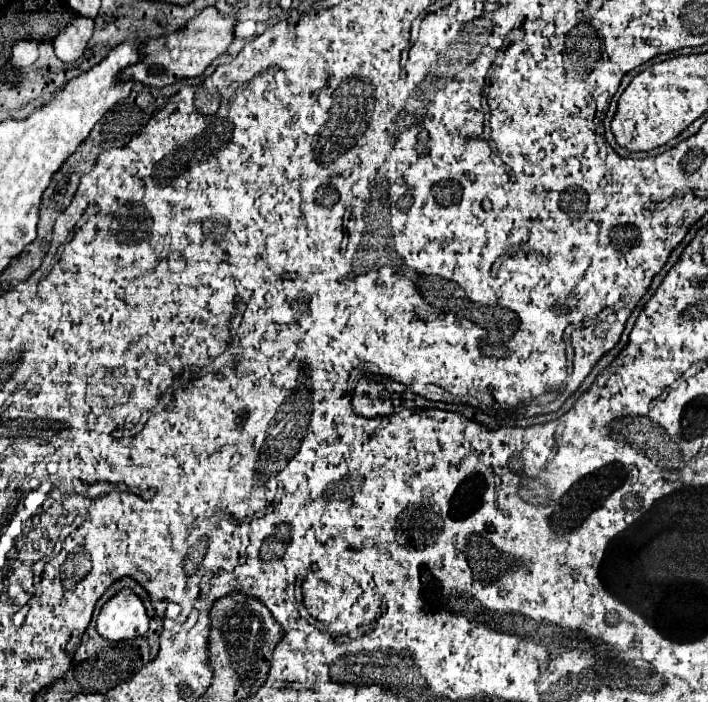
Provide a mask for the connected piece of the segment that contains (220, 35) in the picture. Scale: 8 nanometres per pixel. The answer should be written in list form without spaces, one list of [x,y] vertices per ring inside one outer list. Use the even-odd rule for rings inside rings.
[[[206,8],[206,10],[202,10],[202,14],[198,18],[190,20],[190,24],[186,24],[184,30],[174,32],[170,36],[160,36],[158,40],[150,40],[146,44],[146,48],[140,50],[140,54],[142,54],[140,60],[136,64],[124,68],[118,78],[134,80],[144,86],[164,88],[178,80],[200,76],[212,64],[214,58],[218,58],[220,54],[226,52],[228,44],[234,38],[234,34],[232,34],[234,24],[236,24],[234,16],[224,16],[216,8]]]

